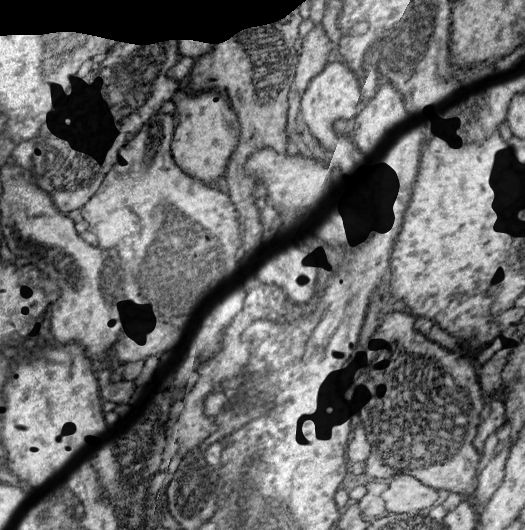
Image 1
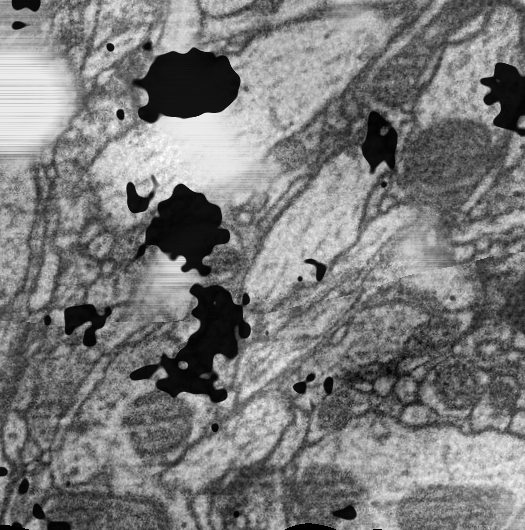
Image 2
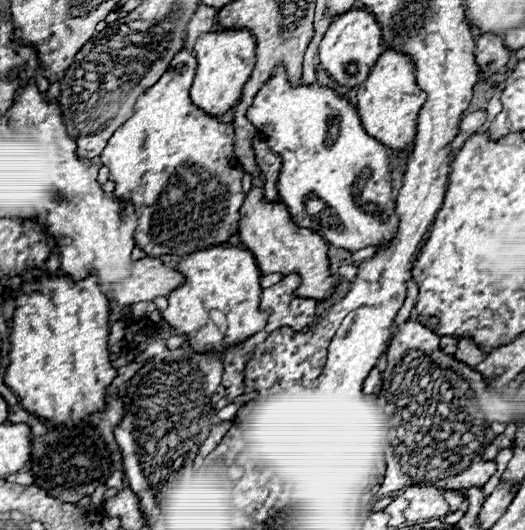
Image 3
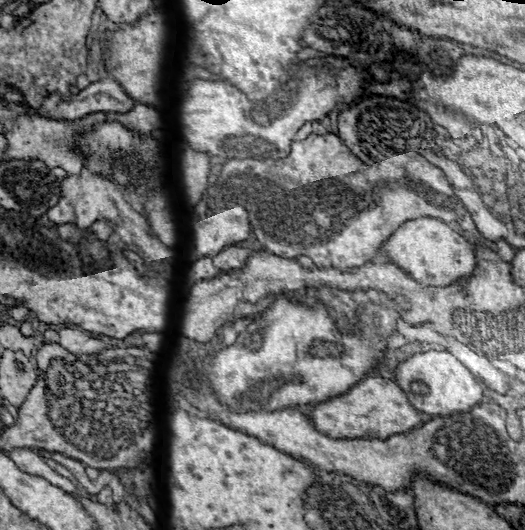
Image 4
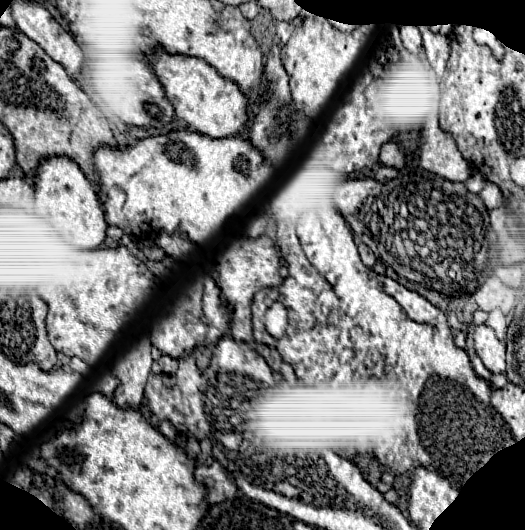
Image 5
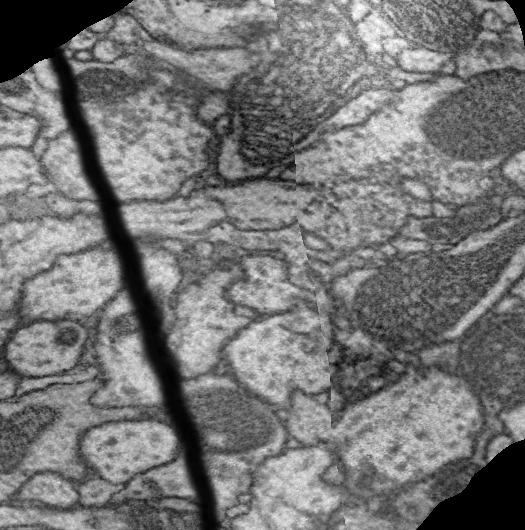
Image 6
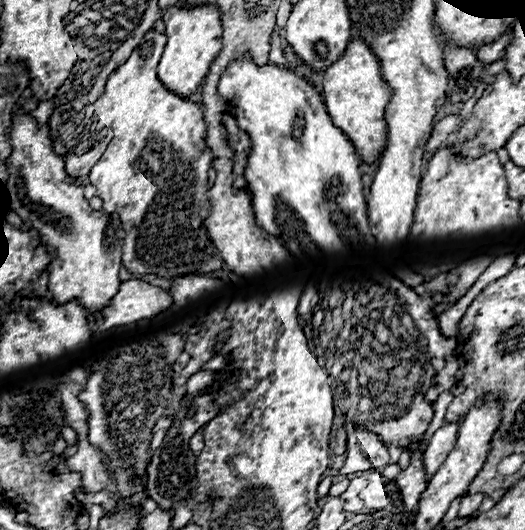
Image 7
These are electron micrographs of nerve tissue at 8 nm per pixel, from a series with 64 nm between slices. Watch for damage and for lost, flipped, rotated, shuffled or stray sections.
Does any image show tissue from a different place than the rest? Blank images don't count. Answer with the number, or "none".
2

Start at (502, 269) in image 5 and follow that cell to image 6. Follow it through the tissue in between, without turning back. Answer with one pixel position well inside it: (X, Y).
(358, 9)

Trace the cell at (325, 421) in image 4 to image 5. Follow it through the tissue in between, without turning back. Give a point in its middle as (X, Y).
(205, 98)

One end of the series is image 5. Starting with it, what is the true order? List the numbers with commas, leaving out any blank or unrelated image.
5, 6, 3, 7, 1, 4

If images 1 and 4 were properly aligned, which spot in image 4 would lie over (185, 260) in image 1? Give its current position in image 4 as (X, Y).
(308, 204)

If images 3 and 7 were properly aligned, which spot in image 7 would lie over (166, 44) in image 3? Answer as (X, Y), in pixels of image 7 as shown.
(136, 20)

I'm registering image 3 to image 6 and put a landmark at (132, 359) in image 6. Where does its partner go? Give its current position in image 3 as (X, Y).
(300, 105)

